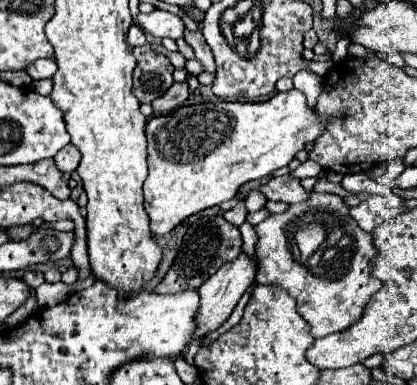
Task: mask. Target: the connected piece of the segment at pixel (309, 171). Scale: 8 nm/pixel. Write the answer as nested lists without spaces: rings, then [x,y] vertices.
[[[307,160],[300,164],[300,166],[290,173],[290,176],[298,179],[305,177],[317,177],[322,171],[322,167],[312,160]]]

